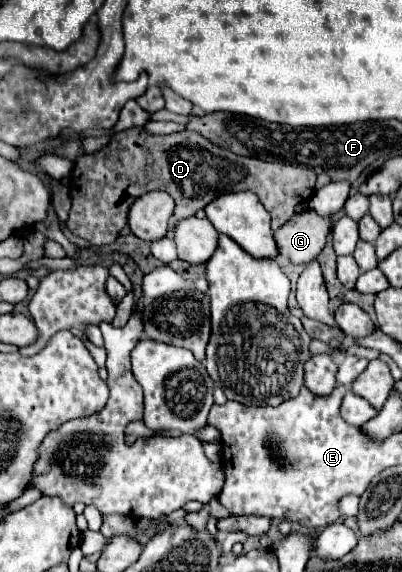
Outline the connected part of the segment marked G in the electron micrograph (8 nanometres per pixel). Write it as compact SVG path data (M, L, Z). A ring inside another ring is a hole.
M315 210L293 214L293 218L275 232L279 252L293 264L313 262L333 228L333 216L319 216Z

